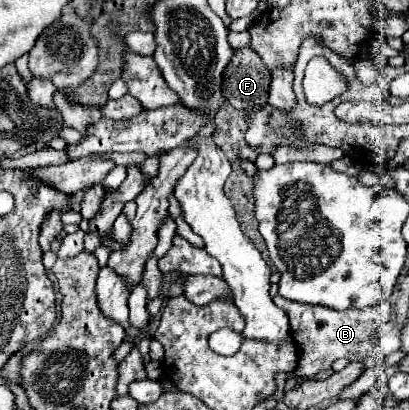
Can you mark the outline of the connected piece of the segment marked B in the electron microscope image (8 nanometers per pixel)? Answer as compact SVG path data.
M277 295L273 301L281 309L285 309L289 317L291 335L297 345L297 357L299 357L295 375L305 375L305 377L315 377L323 371L329 371L333 361L341 357L349 361L363 361L367 355L375 355L371 335L379 329L381 323L387 323L391 317L387 301L377 307L349 309L349 311L335 311L329 307L321 307L321 305L293 303L293 301L283 299L281 295Z

